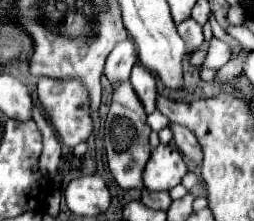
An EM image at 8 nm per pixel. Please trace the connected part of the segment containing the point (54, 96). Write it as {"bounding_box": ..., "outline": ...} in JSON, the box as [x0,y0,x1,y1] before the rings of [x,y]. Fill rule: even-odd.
{"bounding_box":[37,77,93,147],"outline":[[[41,77],[37,89],[39,89],[39,101],[43,105],[43,111],[49,117],[51,125],[55,127],[55,131],[65,147],[75,147],[77,143],[87,141],[91,137],[91,133],[93,133],[93,119],[89,113],[91,101],[89,101],[89,91],[79,77],[67,77],[67,79]]]}

